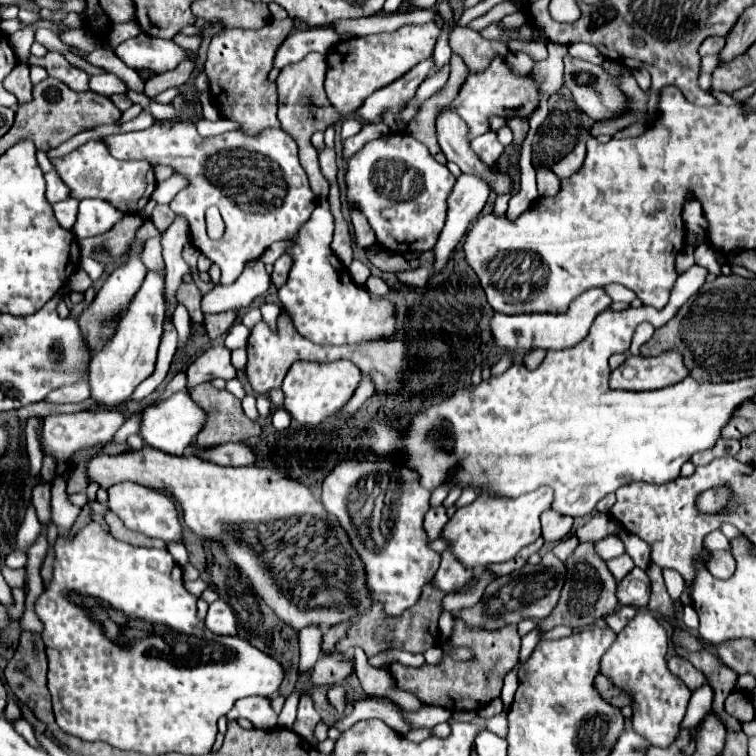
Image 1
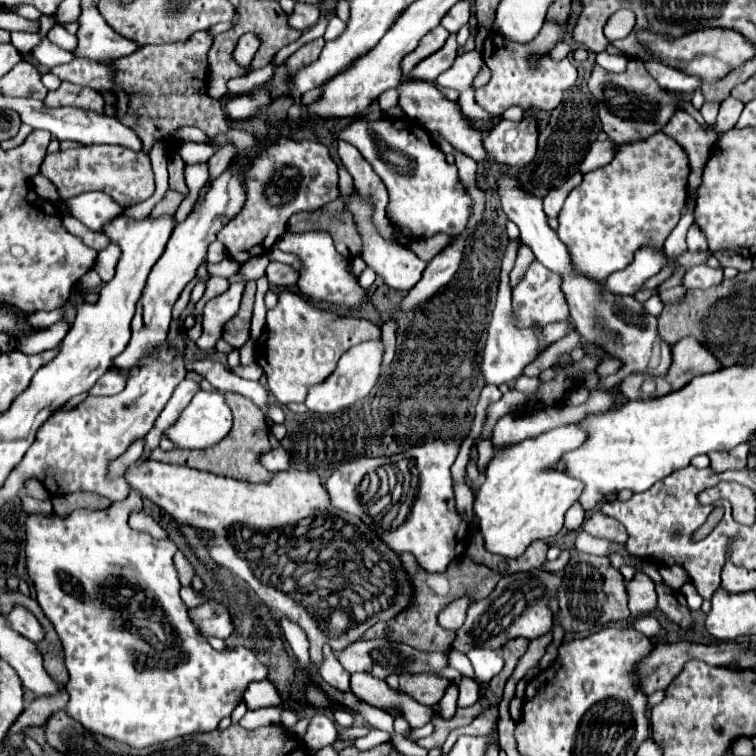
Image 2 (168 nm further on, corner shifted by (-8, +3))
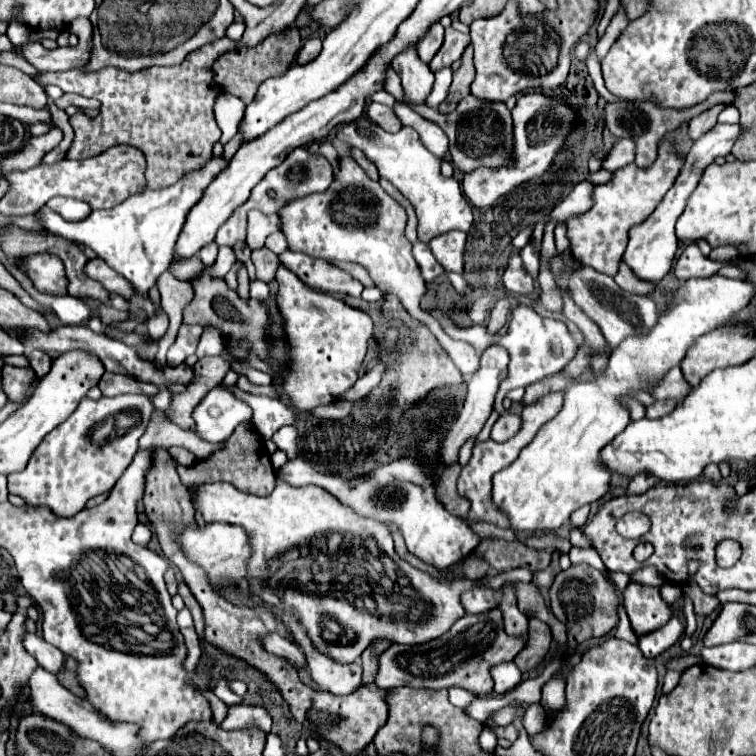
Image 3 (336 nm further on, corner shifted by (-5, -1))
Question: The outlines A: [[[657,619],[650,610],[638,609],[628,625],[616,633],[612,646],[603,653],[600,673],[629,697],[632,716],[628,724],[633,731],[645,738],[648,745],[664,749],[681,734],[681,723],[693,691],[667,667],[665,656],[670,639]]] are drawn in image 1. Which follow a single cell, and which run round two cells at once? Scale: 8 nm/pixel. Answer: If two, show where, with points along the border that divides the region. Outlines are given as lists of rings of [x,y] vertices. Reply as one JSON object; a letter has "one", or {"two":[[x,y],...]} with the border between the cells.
{"A":"one"}

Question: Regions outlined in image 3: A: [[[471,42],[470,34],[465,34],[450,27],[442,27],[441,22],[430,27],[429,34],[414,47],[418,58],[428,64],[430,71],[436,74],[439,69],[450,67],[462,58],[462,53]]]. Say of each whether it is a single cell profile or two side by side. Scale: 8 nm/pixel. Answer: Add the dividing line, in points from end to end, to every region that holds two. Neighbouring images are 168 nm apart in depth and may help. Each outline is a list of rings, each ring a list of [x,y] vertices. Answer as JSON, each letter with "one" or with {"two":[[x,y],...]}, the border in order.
{"A":{"two":[[445,28],[441,45],[429,63]]}}

